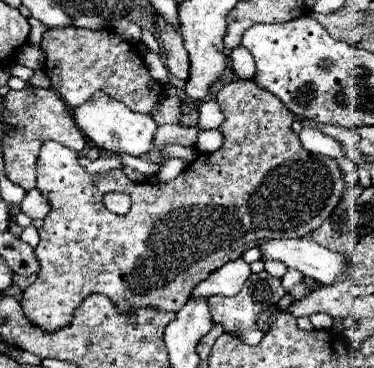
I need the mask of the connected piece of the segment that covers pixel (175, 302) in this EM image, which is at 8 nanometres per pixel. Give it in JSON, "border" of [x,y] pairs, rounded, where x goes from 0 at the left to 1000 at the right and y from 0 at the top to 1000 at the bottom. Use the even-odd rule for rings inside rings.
{"border":[[[631,217],[604,228],[583,261],[578,261],[583,283],[599,299],[599,337],[588,342],[594,364],[599,364],[599,391],[588,408],[567,413],[567,418],[535,418],[513,446],[503,446],[492,457],[492,467],[465,484],[460,495],[444,500],[406,500],[406,495],[353,495],[326,462],[299,462],[294,473],[273,473],[273,484],[262,484],[262,473],[235,473],[214,446],[209,446],[209,418],[198,408],[171,402],[166,391],[150,386],[118,386],[107,424],[102,424],[102,489],[96,489],[96,511],[123,533],[128,554],[134,554],[134,576],[118,592],[118,614],[102,625],[107,630],[107,663],[96,668],[96,701],[107,712],[107,739],[102,755],[64,788],[59,799],[59,848],[64,859],[107,897],[118,902],[144,902],[160,897],[171,886],[182,886],[198,842],[214,832],[214,821],[225,821],[225,810],[235,810],[241,799],[278,799],[289,804],[305,832],[321,848],[353,848],[353,842],[374,842],[374,837],[412,837],[412,842],[449,842],[449,848],[476,848],[492,821],[503,821],[513,783],[545,761],[561,739],[583,734],[588,723],[599,723],[610,707],[631,707],[642,701],[663,674],[695,668],[711,652],[733,652],[733,647],[807,647],[818,636],[829,636],[834,625],[845,625],[893,571],[893,560],[914,543],[920,522],[925,522],[925,495],[920,495],[920,473],[904,457],[898,435],[882,424],[861,424],[861,418],[829,418],[797,380],[797,370],[775,353],[781,342],[781,310],[770,310],[770,299],[759,299],[759,283],[743,277],[743,266],[733,255],[717,255],[717,245],[695,245],[695,234],[684,234],[674,217]],[[289,522],[332,522],[342,533],[353,533],[353,565],[342,582],[316,587],[299,582],[278,549],[273,533]]]}

